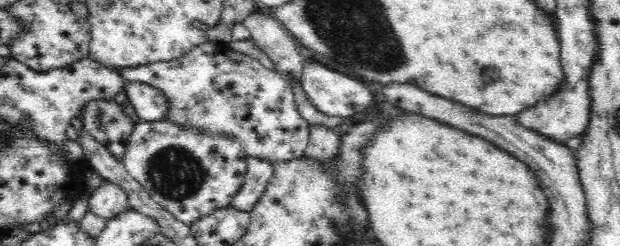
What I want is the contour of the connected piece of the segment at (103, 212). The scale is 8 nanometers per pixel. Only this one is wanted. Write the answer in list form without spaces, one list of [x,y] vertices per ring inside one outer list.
[[[104,180],[91,194],[88,203],[91,213],[107,221],[130,208],[125,190],[120,185],[107,180]]]

